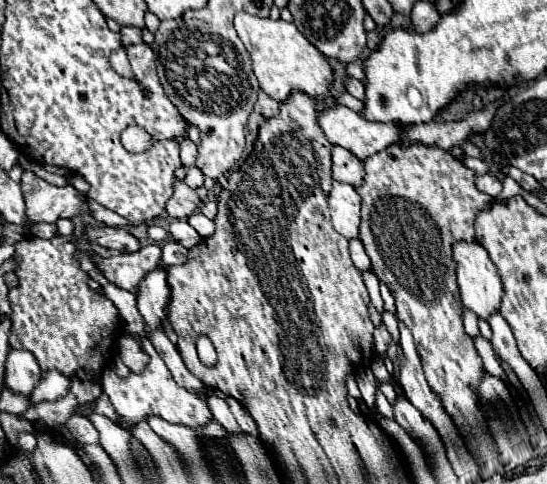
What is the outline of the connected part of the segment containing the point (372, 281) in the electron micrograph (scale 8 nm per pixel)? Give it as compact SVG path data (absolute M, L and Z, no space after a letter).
M364 271L362 272L364 283L368 289L368 293L371 299L371 303L377 310L380 310L380 314L382 314L384 310L384 302L380 295L380 288L379 288L379 280L375 274L371 271Z

